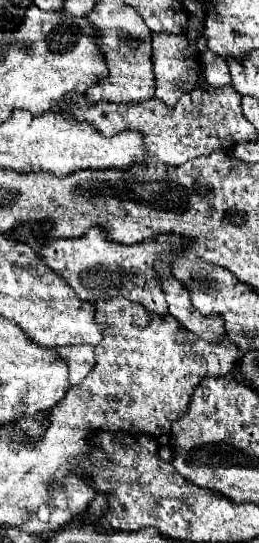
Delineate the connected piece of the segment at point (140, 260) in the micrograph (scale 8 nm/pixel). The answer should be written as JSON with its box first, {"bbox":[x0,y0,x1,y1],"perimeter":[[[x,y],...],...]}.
{"bbox":[37,227,185,315],"perimeter":[[[91,227],[79,239],[53,239],[37,249],[37,257],[59,277],[63,277],[79,299],[97,301],[103,295],[115,297],[121,295],[135,303],[141,303],[147,311],[157,315],[167,313],[165,295],[161,289],[161,279],[153,271],[153,263],[157,257],[177,255],[183,247],[185,239],[179,235],[159,235],[157,239],[143,241],[137,245],[119,245],[105,239],[105,231],[101,227]]]}

